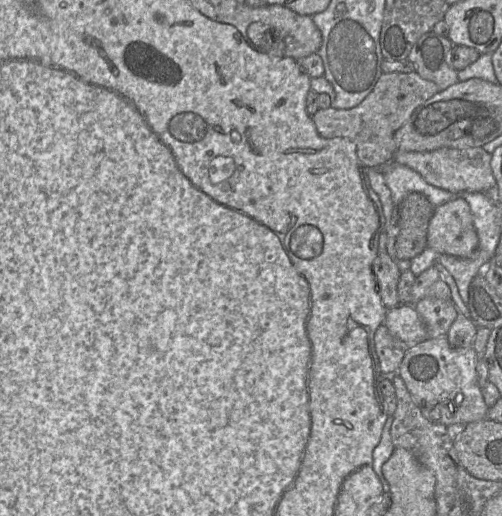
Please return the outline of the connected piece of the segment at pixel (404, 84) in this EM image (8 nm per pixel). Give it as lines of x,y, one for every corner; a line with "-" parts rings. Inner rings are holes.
416,71
410,73
384,73
373,90
357,106
349,109
329,107
312,115
318,133
323,138
349,138
356,144
359,160
367,168
383,167
393,160
397,152
395,133
412,113
439,92
438,86
422,78

